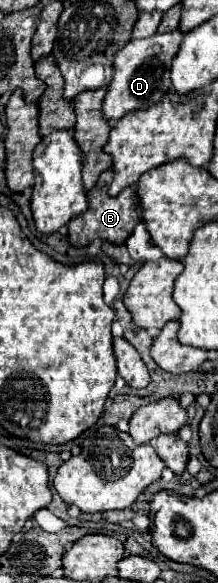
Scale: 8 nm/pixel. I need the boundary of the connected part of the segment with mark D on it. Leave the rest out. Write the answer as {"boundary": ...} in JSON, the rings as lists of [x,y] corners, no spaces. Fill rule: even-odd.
{"boundary":[[[172,31],[164,35],[156,33],[144,39],[132,39],[118,51],[118,55],[114,55],[114,77],[112,77],[112,83],[108,85],[108,91],[102,103],[102,113],[108,121],[118,121],[130,111],[152,107],[166,93],[172,91],[170,67],[182,39],[184,35],[180,31]]]}

